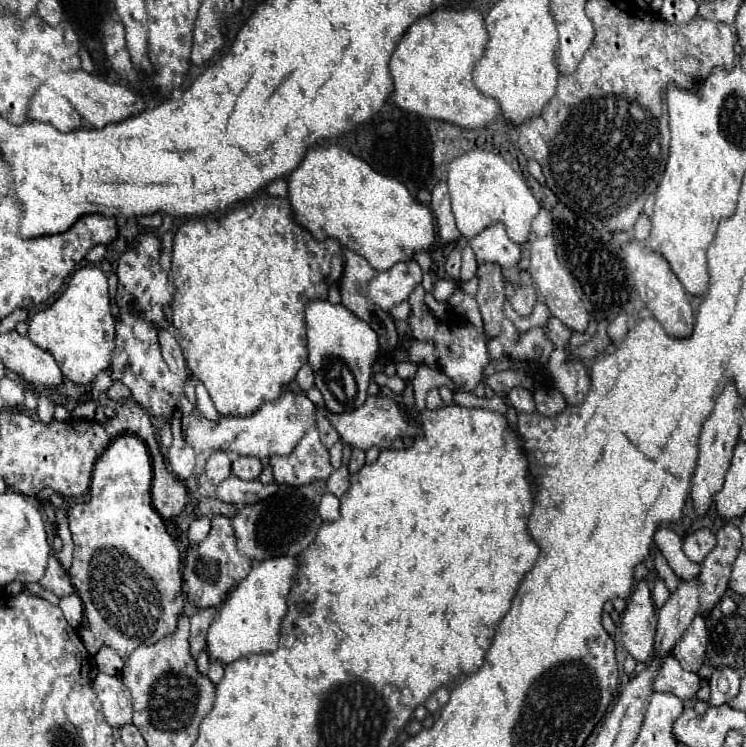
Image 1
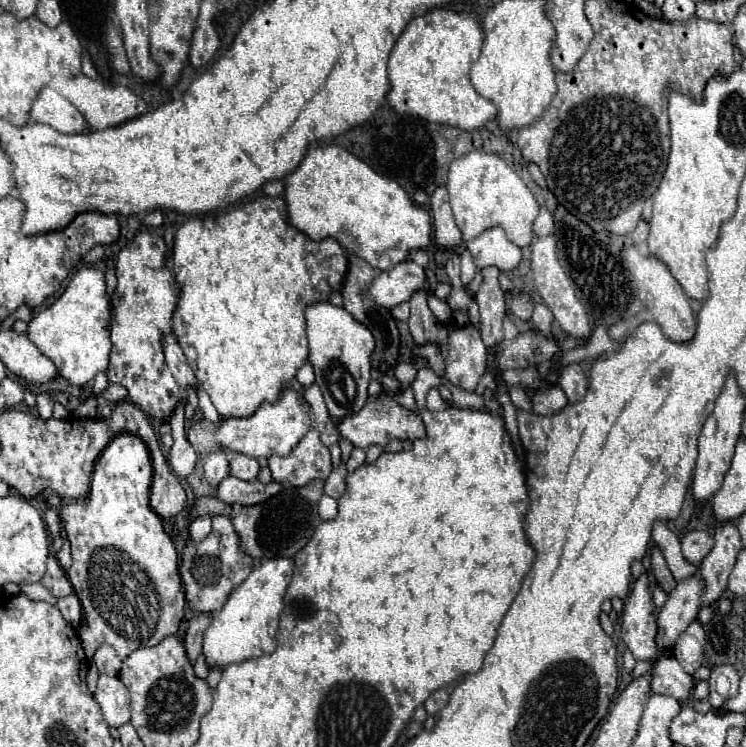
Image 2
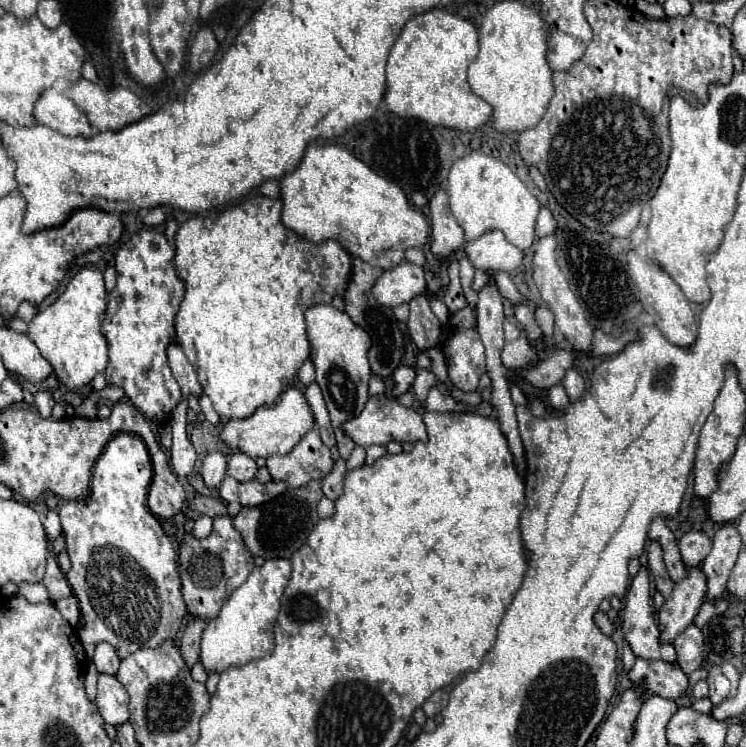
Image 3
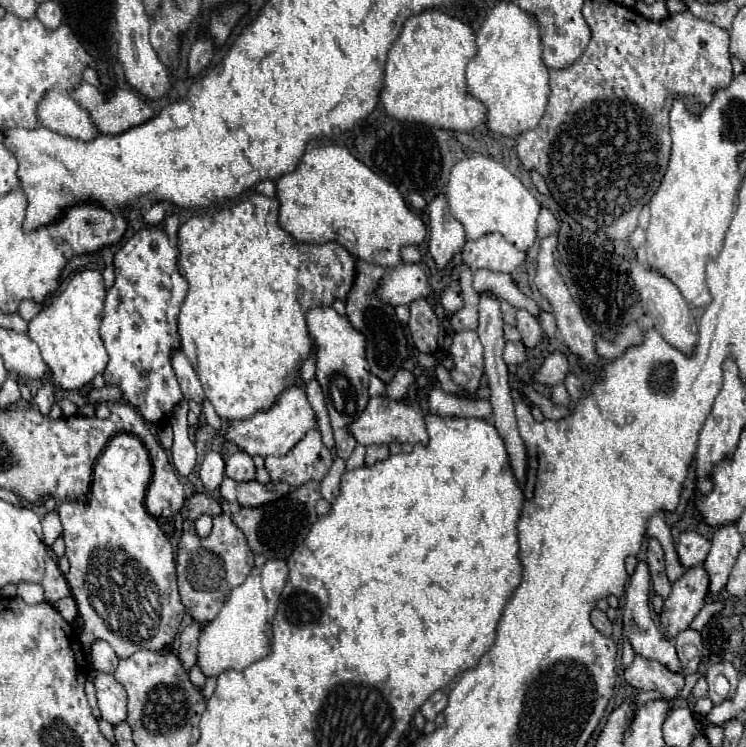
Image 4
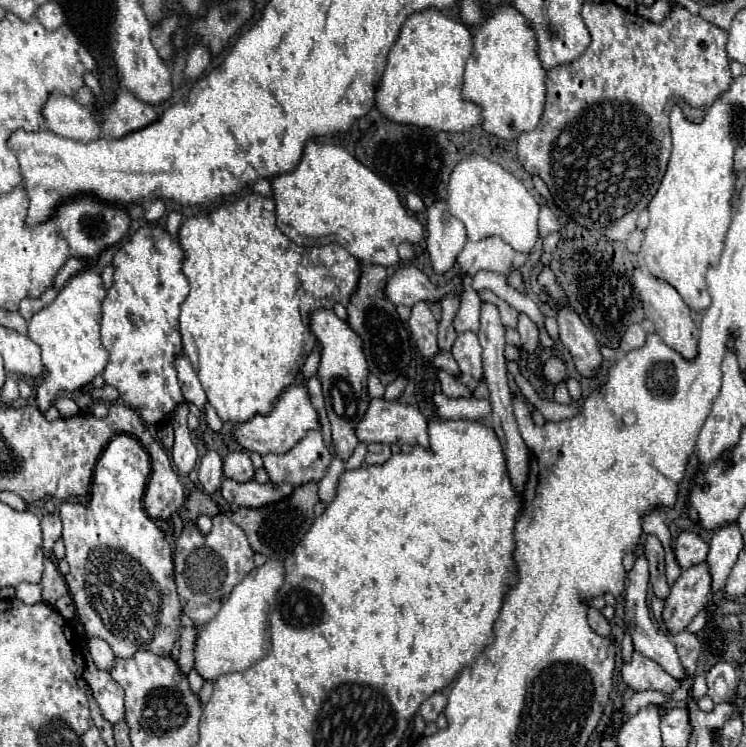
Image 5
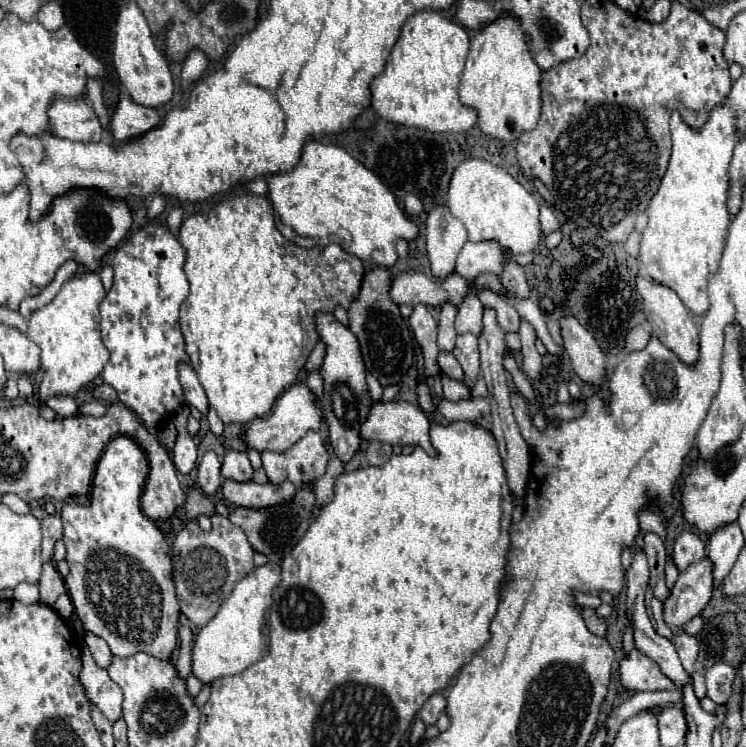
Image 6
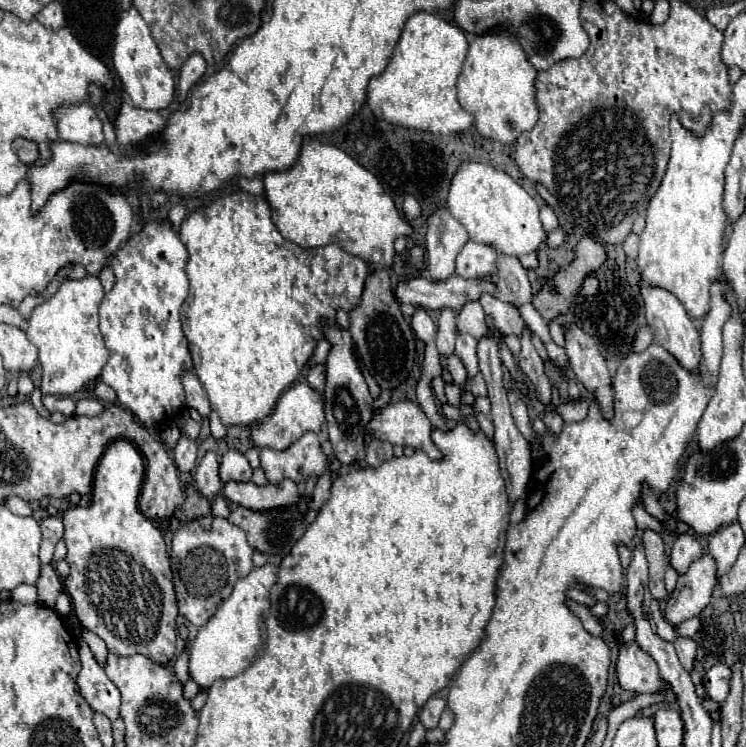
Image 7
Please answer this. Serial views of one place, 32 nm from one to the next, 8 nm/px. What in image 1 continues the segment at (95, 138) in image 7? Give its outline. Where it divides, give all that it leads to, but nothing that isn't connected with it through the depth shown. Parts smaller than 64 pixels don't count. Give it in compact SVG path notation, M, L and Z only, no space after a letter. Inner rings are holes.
M40 86L34 98L30 100L28 118L38 120L38 122L48 122L60 132L78 130L82 124L82 118L74 110L74 106L48 86Z

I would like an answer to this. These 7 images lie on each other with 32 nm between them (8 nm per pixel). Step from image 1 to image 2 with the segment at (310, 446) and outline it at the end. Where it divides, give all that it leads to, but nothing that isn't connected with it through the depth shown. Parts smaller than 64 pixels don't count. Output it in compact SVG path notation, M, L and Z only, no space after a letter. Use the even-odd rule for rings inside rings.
M310 428L290 454L270 456L268 468L274 482L306 486L310 480L324 480L332 472L332 460L328 448L320 442L318 430Z

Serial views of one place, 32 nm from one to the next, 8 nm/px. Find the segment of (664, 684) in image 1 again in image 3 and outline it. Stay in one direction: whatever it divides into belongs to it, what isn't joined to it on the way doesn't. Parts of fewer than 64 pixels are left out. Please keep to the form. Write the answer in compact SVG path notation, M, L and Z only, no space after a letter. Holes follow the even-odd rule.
M636 658L632 670L628 672L628 678L634 686L644 684L644 690L672 700L682 698L688 686L688 678L678 666L674 668L668 662L644 658Z

